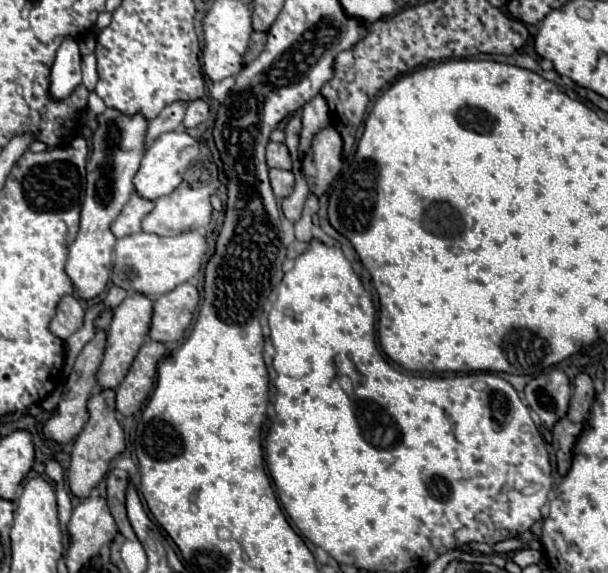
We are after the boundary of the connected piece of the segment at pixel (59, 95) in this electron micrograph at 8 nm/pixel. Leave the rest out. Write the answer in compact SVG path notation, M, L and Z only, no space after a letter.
M66 38L58 48L58 54L52 66L48 94L52 100L64 100L74 92L74 88L80 82L82 82L80 50L72 38Z

